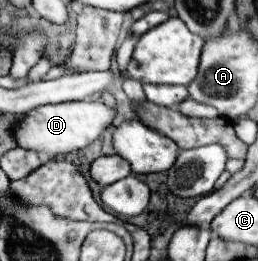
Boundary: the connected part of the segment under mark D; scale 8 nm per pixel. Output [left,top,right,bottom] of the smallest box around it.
[17,101,117,157]

